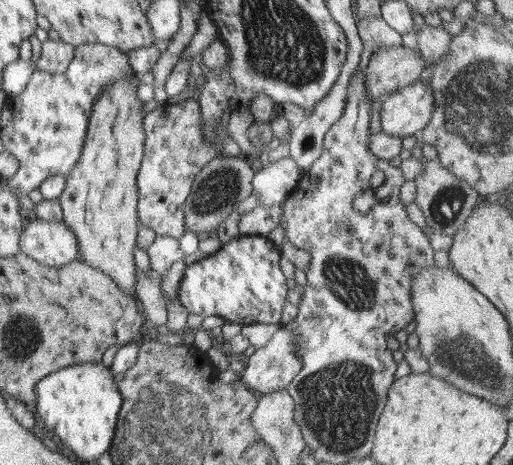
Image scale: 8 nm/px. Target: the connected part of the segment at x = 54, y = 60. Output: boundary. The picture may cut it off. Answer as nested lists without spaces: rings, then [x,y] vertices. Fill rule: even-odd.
[[[48,39],[42,42],[42,52],[35,67],[37,71],[63,72],[74,57],[75,47],[61,40]]]

